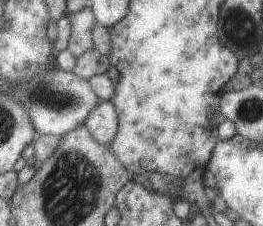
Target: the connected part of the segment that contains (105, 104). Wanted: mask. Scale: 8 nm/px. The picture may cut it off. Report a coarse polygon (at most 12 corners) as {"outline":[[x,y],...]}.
{"outline":[[98,100],[83,124],[109,145],[119,126],[111,100]]}

